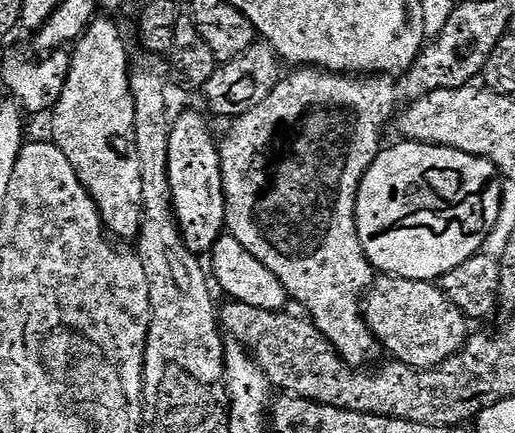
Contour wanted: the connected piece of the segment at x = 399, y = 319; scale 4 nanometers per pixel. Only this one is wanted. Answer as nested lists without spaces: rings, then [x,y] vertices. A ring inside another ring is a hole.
[[[379,276],[371,283],[371,289],[367,291],[367,297],[363,304],[363,316],[366,318],[369,328],[378,340],[380,347],[387,350],[392,359],[404,362],[406,366],[412,366],[418,370],[433,370],[445,360],[455,357],[469,337],[469,320],[452,304],[439,289],[435,282],[418,282],[408,278],[396,278],[394,276]]]

